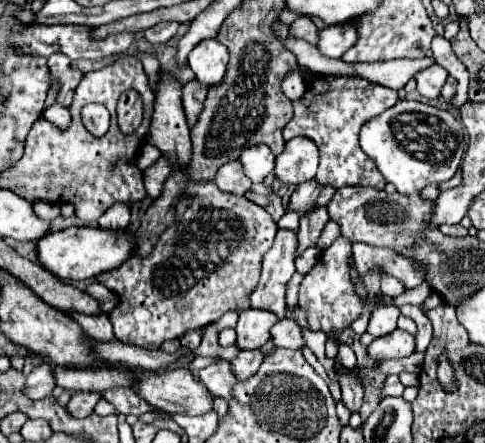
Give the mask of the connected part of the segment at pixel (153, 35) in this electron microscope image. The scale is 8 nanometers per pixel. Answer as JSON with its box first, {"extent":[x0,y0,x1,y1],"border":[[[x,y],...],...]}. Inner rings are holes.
{"extent":[145,22,177,42],"border":[[[161,22],[149,30],[145,30],[145,38],[151,42],[167,42],[177,34],[177,22]]]}

